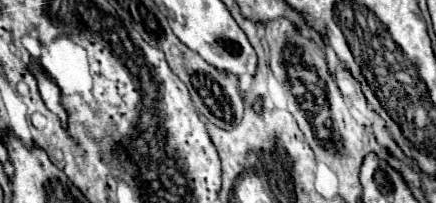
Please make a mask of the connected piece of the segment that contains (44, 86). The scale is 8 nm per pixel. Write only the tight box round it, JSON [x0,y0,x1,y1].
[29,60,67,126]

